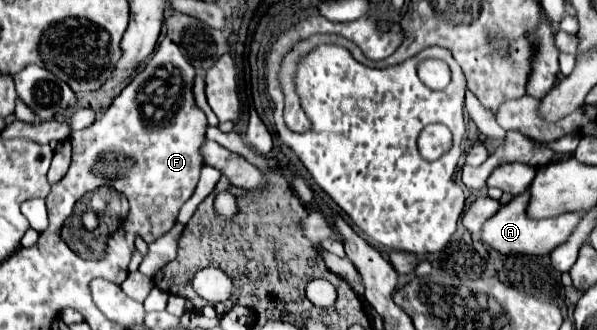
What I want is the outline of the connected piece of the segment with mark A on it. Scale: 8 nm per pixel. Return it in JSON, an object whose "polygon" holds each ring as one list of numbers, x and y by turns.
{"polygon":[[529,191,515,195,509,203,501,205,499,211,487,219,487,223,481,229,481,239,495,249,501,255,511,255,511,253,519,253,519,255,547,255,551,253,555,247,559,247,561,243,565,243,571,235,571,231,577,227,579,223,579,213,563,213,559,217,549,217,549,219,539,219,539,221,531,221,531,217,527,217,525,207,527,207,527,199,529,199]]}

